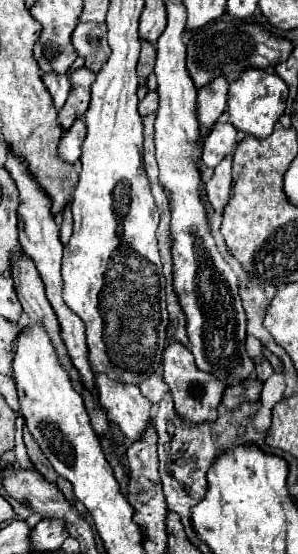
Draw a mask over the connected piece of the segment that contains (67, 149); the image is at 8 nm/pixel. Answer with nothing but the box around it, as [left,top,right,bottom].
[59,119,85,163]

